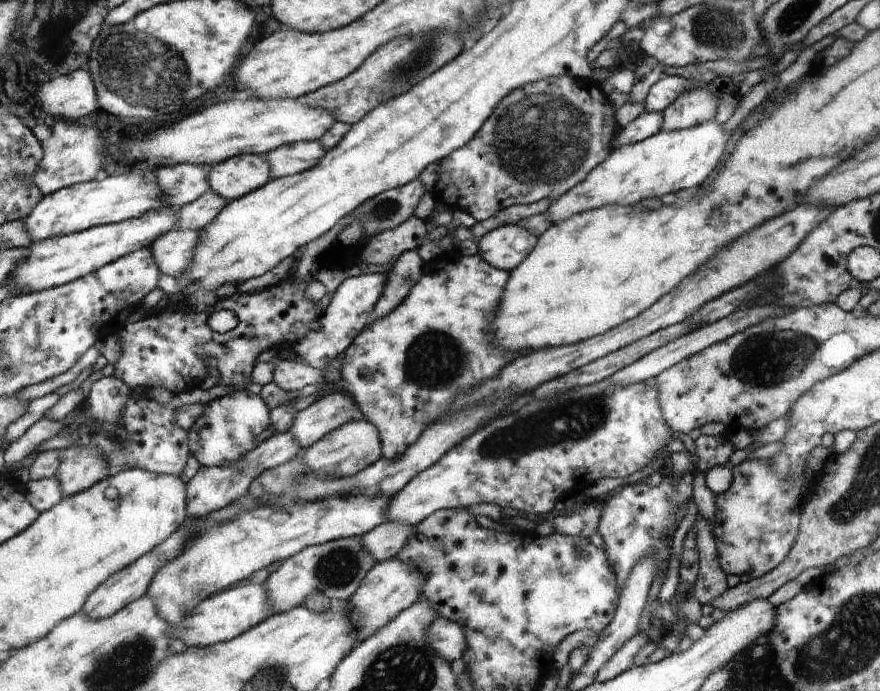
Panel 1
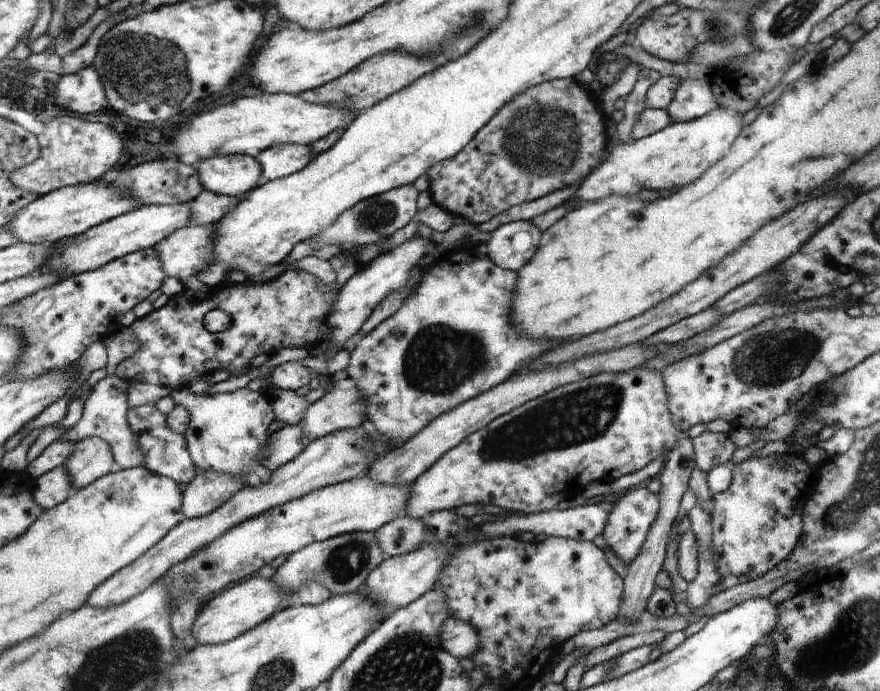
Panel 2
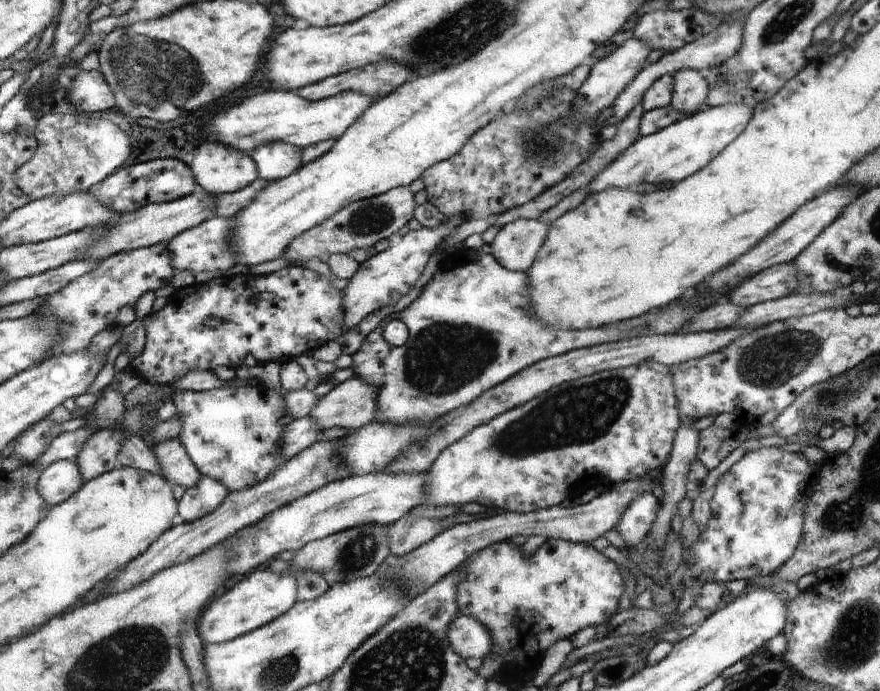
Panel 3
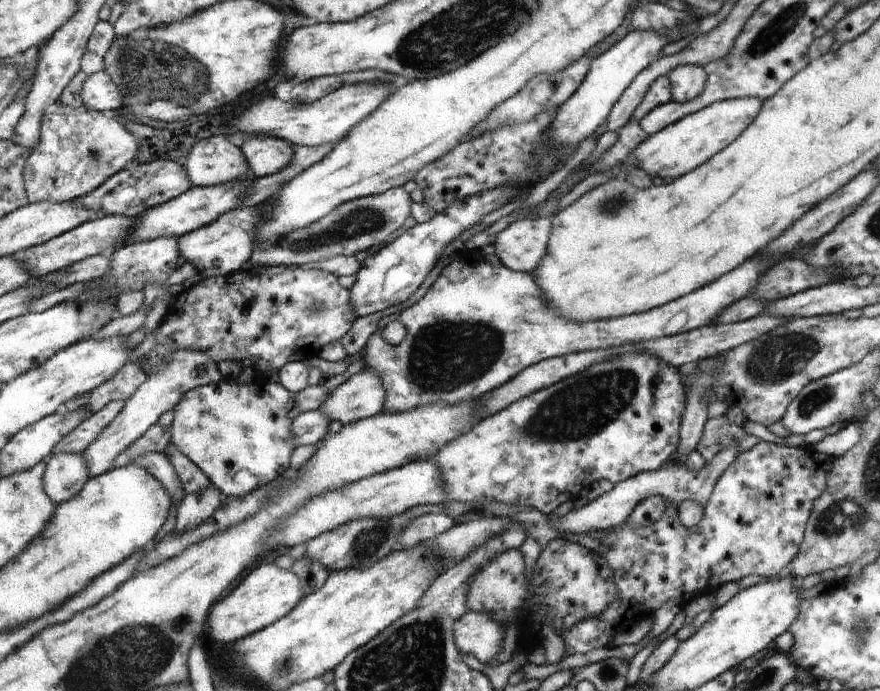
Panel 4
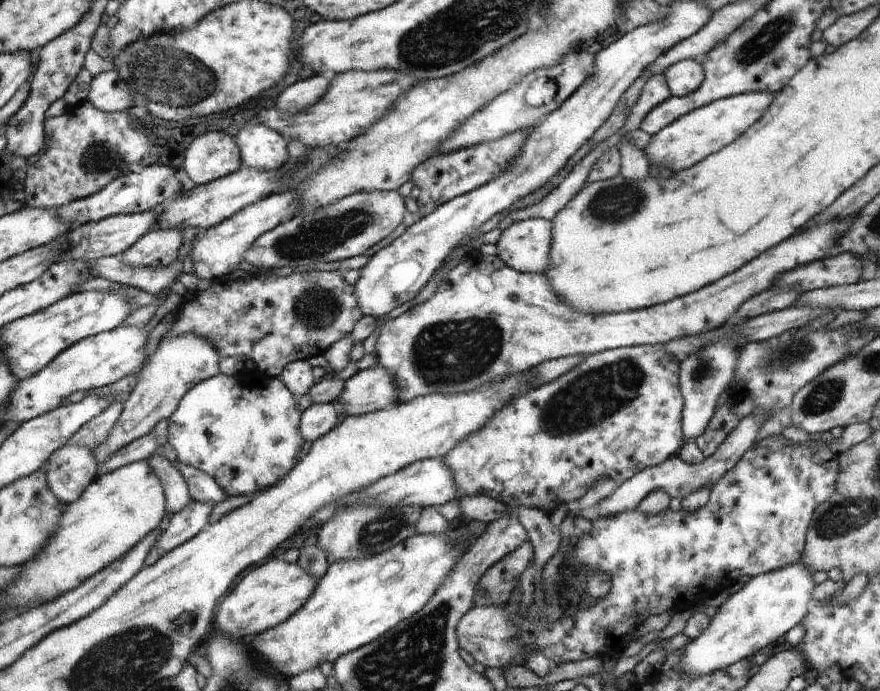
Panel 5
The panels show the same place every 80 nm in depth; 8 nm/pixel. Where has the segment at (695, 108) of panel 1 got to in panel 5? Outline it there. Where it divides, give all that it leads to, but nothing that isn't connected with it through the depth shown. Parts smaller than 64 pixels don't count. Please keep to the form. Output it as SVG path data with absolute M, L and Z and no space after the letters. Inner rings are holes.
M682 59L671 64L664 72L671 96L683 97L694 92L705 74L701 60Z

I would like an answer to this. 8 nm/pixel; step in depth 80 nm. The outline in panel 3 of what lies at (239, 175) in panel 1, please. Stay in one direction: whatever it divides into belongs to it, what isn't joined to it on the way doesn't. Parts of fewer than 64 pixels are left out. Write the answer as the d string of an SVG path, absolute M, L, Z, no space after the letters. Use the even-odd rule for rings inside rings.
M206 140L206 142L194 148L194 154L195 156L189 165L193 177L198 187L205 189L211 195L242 191L259 177L257 164L251 155L221 145L219 142Z

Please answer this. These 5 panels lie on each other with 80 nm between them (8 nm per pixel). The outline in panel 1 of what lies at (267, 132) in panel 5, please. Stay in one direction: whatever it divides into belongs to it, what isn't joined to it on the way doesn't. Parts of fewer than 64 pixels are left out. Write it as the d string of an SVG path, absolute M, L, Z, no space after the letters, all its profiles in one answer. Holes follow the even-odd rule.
M319 140L274 148L274 151L265 156L266 160L269 160L270 178L296 175L314 168L322 156L325 156L325 152L326 150L322 148Z

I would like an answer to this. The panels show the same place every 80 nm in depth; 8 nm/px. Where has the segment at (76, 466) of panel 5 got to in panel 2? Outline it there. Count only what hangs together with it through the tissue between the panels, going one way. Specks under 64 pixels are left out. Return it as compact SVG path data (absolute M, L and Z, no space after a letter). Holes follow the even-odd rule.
M63 466L43 474L32 483L35 489L33 499L42 510L57 507L72 493L72 476Z

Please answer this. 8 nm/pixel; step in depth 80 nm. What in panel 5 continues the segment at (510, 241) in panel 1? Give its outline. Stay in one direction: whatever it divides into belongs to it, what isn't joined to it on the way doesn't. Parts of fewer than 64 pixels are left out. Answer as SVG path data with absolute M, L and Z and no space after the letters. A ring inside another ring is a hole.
M526 219L501 232L496 243L497 255L521 273L542 273L549 266L553 240L553 221Z

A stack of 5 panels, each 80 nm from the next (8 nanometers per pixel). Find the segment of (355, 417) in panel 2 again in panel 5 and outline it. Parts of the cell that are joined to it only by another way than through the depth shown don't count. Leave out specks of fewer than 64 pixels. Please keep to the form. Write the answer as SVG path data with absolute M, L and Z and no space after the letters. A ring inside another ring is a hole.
M377 364L345 380L340 396L332 404L338 416L362 416L392 406L398 401L397 394L393 376Z

